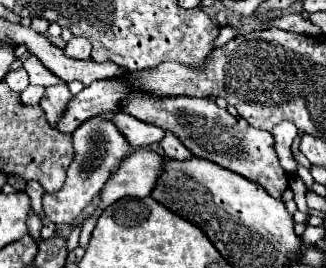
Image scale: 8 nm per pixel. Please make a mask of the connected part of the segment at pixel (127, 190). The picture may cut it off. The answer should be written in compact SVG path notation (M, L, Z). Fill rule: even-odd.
M138 149L138 151L130 153L120 163L120 167L112 175L112 179L108 179L108 183L100 191L100 203L98 203L96 211L82 223L80 247L88 245L94 225L108 205L112 205L114 201L124 199L124 197L148 197L154 189L156 177L160 175L160 167L162 167L162 157L154 151Z

